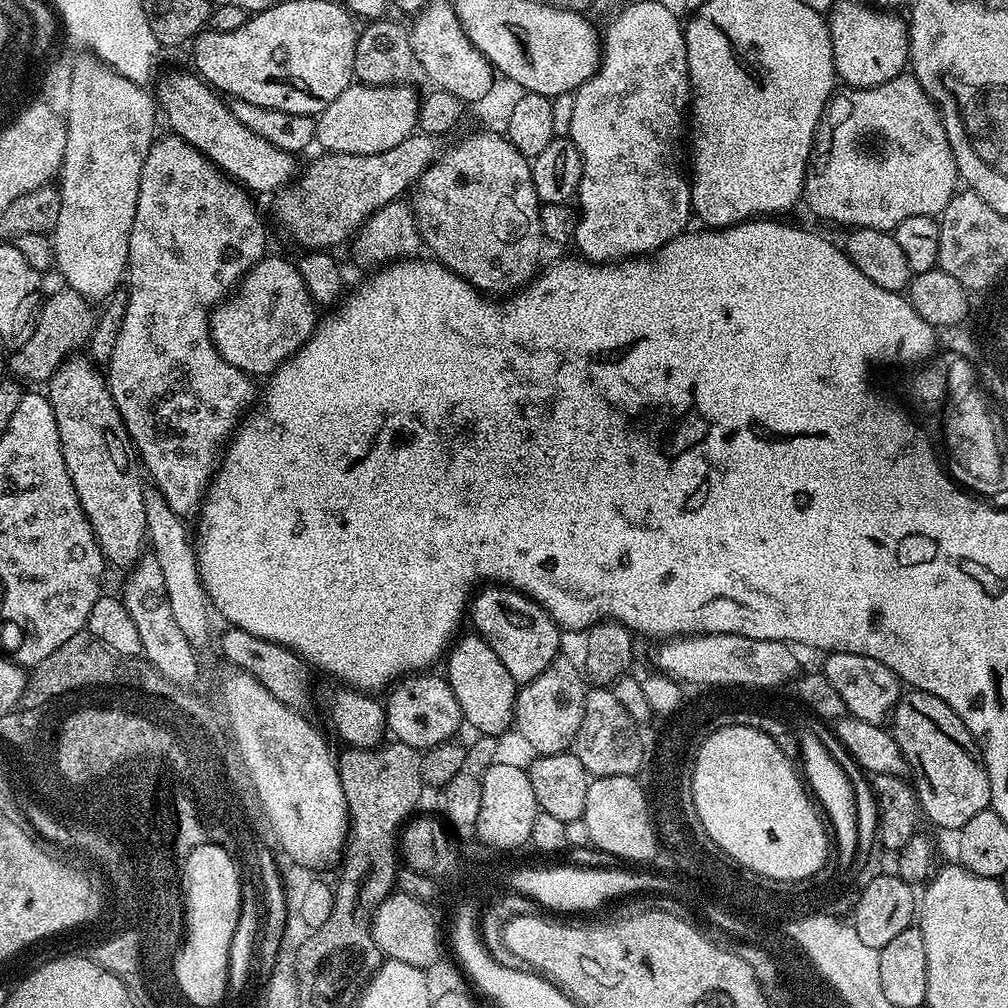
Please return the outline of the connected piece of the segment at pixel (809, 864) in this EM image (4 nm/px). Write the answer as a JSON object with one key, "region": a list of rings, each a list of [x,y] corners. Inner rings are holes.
{"region":[[[730,725],[728,728],[722,728],[717,732],[708,734],[702,745],[695,749],[694,757],[695,764],[692,766],[693,802],[698,818],[702,822],[702,826],[706,826],[706,834],[710,834],[710,838],[714,838],[714,842],[718,842],[718,846],[722,846],[722,850],[726,850],[726,854],[730,854],[730,858],[738,858],[738,862],[751,864],[752,871],[756,871],[766,878],[787,880],[789,882],[810,878],[829,863],[830,836],[826,831],[825,821],[822,819],[821,813],[818,811],[817,805],[814,803],[813,797],[810,795],[801,773],[798,771],[797,765],[795,768],[791,764],[793,761],[788,754],[782,752],[776,738],[768,736],[758,728],[751,728],[749,725]]]}

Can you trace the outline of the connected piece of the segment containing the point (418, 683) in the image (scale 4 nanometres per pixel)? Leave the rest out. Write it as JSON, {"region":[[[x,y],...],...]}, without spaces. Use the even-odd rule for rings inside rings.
{"region":[[[409,674],[387,693],[388,731],[399,743],[417,750],[447,744],[464,724],[464,715],[454,690],[443,675]],[[392,692],[392,693],[391,693]],[[396,735],[396,736],[395,736]]]}

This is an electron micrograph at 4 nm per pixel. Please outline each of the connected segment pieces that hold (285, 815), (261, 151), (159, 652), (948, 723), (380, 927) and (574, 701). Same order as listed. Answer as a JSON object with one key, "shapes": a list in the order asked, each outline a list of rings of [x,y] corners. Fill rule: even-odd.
{"shapes":[[[[239,670],[229,671],[229,676],[224,680],[224,704],[228,710],[228,718],[232,722],[232,734],[236,738],[236,744],[240,747],[240,756],[244,759],[244,766],[248,770],[249,776],[252,778],[252,784],[256,787],[256,792],[260,798],[261,804],[268,812],[268,824],[272,827],[280,844],[284,847],[283,853],[296,863],[308,867],[311,870],[324,868],[327,864],[332,864],[341,859],[342,853],[345,851],[350,833],[350,817],[348,807],[346,806],[346,794],[342,794],[342,782],[340,781],[340,770],[338,767],[337,757],[332,756],[332,752],[328,749],[328,744],[324,741],[324,736],[304,717],[297,709],[286,706],[282,702],[278,702],[278,698],[274,698],[274,694],[270,694],[270,690],[266,690],[266,686],[262,686],[262,682],[258,682],[258,678],[254,678],[248,672]]],[[[195,71],[170,73],[161,82],[160,89],[155,89],[154,96],[158,101],[158,108],[163,119],[165,116],[169,126],[172,127],[169,129],[175,135],[181,136],[188,144],[193,144],[211,164],[216,165],[221,172],[242,185],[249,193],[269,192],[269,194],[275,194],[297,179],[297,157],[286,150],[278,150],[278,146],[274,146],[274,142],[266,142],[266,138],[254,134],[254,130],[249,130],[247,126],[242,126],[242,122],[238,122],[238,118],[234,118],[225,97],[217,92],[212,85],[200,79]]],[[[144,554],[132,564],[128,581],[124,584],[122,599],[126,610],[130,610],[130,619],[138,626],[142,637],[142,656],[166,677],[170,682],[181,686],[192,686],[200,676],[200,664],[196,661],[197,649],[186,642],[186,634],[178,627],[178,621],[170,610],[170,597],[166,595],[166,578],[162,575],[162,566],[158,566],[156,557]]],[[[908,690],[896,703],[890,717],[890,731],[910,769],[914,781],[919,811],[932,824],[940,828],[959,830],[974,818],[974,814],[982,814],[982,810],[990,807],[990,778],[984,765],[984,754],[977,740],[970,734],[966,722],[942,702],[942,698],[934,698],[934,694]]],[[[393,891],[371,913],[372,937],[381,957],[406,962],[415,968],[431,969],[430,966],[440,956],[440,932],[436,920],[423,899],[413,896],[411,891]]],[[[561,654],[554,662],[550,662],[550,666],[546,666],[546,670],[542,670],[542,674],[538,674],[538,678],[534,678],[517,691],[514,728],[515,731],[520,731],[521,738],[533,748],[536,756],[567,752],[575,745],[576,735],[582,726],[588,689],[589,685],[586,683],[586,676],[581,665],[577,661],[575,664],[567,654]]]]}

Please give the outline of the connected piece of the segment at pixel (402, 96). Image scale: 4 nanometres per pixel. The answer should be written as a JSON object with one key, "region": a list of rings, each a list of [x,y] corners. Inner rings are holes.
{"region":[[[353,82],[349,84],[326,110],[315,117],[315,143],[321,144],[325,153],[338,154],[382,154],[398,146],[406,137],[417,131],[416,119],[421,97],[416,96],[407,83],[390,86],[370,86]]]}

